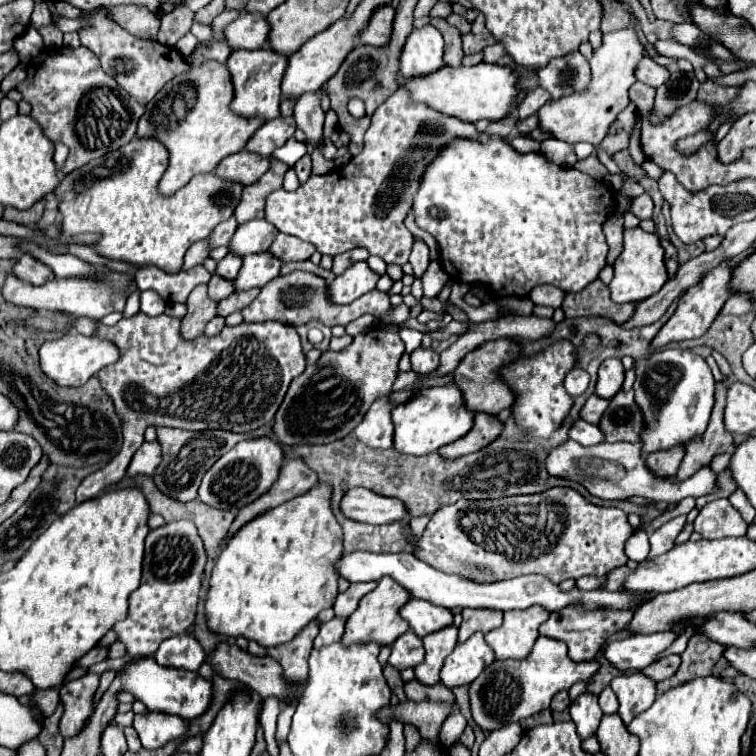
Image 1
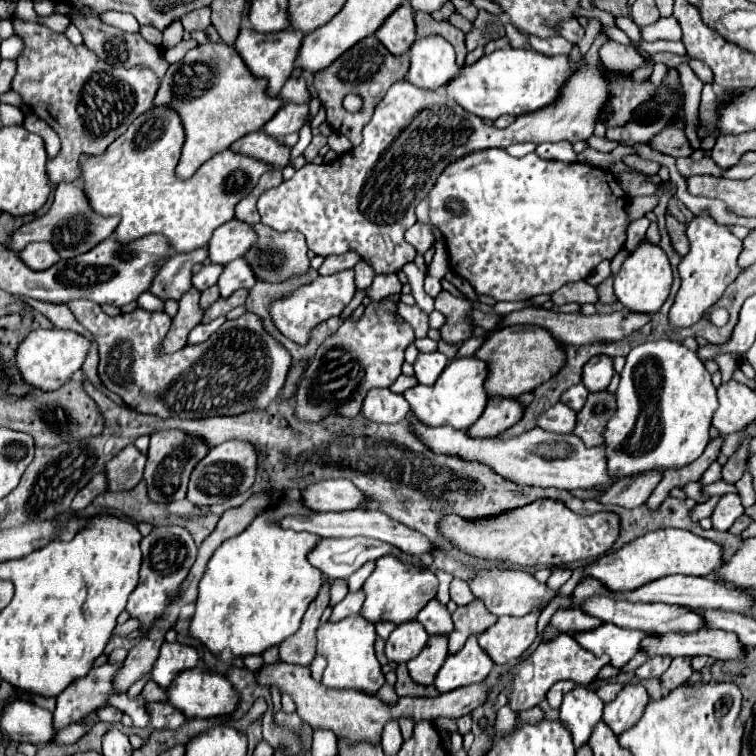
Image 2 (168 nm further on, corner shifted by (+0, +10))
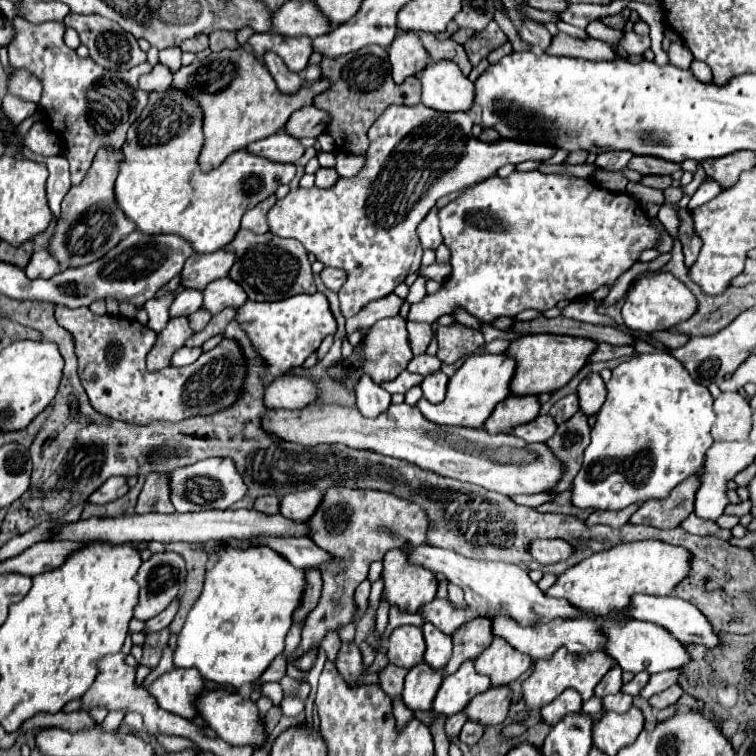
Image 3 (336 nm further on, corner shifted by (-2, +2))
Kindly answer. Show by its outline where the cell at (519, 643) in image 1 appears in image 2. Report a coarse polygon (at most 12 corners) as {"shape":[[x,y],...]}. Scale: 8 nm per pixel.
{"shape":[[539,612],[501,616],[477,640],[495,664],[517,660],[537,638]]}

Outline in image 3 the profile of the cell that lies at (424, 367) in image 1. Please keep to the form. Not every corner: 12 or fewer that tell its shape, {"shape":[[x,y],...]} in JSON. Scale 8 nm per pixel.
{"shape":[[437,370],[423,378],[423,396],[429,402],[445,398],[447,376]]}

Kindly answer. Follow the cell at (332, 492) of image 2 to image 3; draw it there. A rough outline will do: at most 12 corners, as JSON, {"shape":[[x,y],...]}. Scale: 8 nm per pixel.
{"shape":[[317,488],[281,498],[281,514],[307,522],[319,510],[323,492]]}

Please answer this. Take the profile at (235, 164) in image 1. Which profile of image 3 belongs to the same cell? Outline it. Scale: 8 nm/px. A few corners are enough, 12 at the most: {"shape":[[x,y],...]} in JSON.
{"shape":[[277,132],[247,152],[275,162],[297,162],[305,148]]}

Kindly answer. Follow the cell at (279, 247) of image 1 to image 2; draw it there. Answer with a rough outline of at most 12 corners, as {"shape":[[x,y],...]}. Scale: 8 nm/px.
{"shape":[[255,224],[243,254],[257,280],[279,284],[309,270],[301,232]]}

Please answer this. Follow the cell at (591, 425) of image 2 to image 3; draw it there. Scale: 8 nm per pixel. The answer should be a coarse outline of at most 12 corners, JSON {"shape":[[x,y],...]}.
{"shape":[[581,410],[559,426],[547,446],[565,466],[555,492],[571,488],[589,446],[589,416]]}

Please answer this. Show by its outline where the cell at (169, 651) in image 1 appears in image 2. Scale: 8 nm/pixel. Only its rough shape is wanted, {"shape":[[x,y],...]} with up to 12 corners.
{"shape":[[165,642],[151,680],[163,690],[199,664],[191,646]]}

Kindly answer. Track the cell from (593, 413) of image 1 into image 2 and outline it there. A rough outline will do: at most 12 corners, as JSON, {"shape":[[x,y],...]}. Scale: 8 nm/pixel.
{"shape":[[575,384],[559,398],[579,412],[587,398],[587,388]]}

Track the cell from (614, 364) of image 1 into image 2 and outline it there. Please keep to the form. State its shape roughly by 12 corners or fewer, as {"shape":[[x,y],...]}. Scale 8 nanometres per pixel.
{"shape":[[593,356],[583,368],[589,392],[601,392],[613,378],[609,356]]}

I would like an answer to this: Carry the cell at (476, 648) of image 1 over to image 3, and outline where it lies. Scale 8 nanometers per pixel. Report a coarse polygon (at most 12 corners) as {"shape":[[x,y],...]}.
{"shape":[[465,660],[443,678],[433,710],[457,714],[491,680]]}

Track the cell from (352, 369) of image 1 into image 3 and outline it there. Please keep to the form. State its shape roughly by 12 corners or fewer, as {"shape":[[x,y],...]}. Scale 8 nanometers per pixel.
{"shape":[[405,318],[375,322],[347,366],[327,374],[355,392],[361,374],[391,382],[413,350]]}

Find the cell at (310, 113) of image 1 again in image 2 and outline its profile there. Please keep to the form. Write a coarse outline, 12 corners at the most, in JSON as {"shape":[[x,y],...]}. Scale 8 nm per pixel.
{"shape":[[289,78],[283,102],[309,104],[307,78]]}

